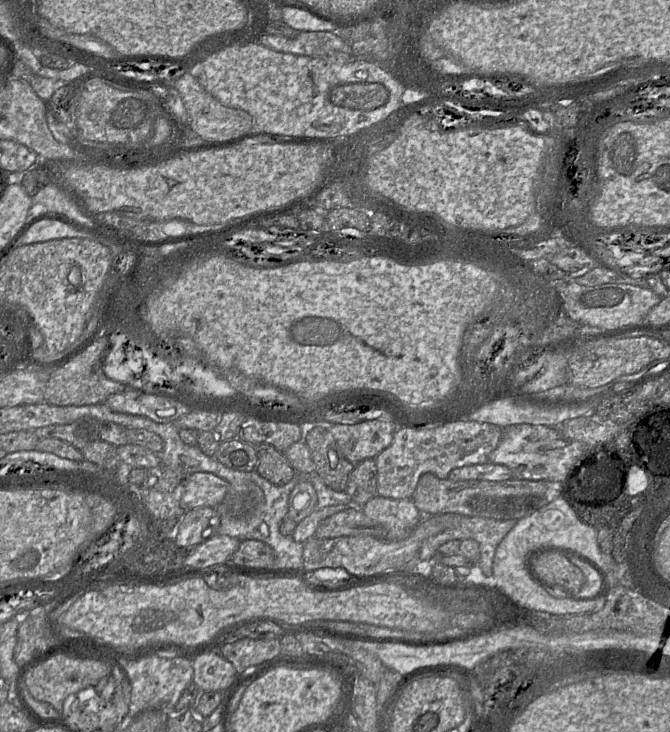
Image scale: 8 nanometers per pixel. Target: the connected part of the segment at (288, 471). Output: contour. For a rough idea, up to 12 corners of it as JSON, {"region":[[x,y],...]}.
{"region":[[256,446],[256,472],[275,485],[296,475],[284,452]]}

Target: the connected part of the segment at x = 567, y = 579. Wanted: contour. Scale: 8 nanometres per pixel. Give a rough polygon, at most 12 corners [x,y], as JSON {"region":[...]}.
{"region":[[559,553],[536,554],[532,568],[547,581],[579,592],[582,570]]}

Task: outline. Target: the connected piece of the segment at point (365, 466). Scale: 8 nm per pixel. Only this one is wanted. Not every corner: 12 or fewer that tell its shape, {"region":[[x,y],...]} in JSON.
{"region":[[375,459],[355,466],[346,492],[362,508],[377,496]]}

